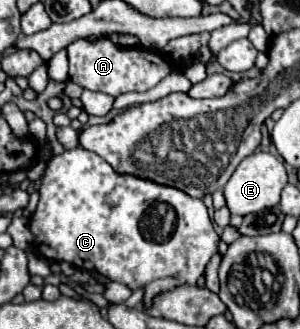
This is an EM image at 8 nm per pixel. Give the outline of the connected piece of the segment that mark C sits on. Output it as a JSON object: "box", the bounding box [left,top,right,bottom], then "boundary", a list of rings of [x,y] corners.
{"box":[28,147,220,309],"boundary":[[[82,147],[54,155],[48,161],[40,187],[40,201],[28,227],[34,235],[32,251],[50,261],[66,261],[86,271],[90,271],[92,263],[100,275],[118,281],[128,289],[144,289],[144,309],[150,309],[152,299],[160,293],[174,291],[180,285],[194,285],[220,243],[208,217],[208,209],[200,199],[194,199],[180,189],[156,185],[134,175],[118,175],[102,157]]]}

